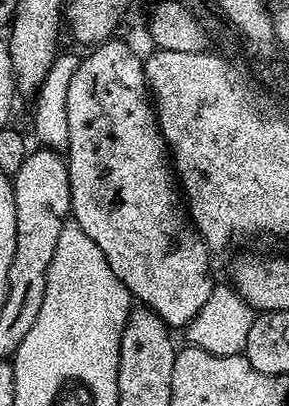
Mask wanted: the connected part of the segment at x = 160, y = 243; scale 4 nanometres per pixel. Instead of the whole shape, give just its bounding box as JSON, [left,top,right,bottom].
[64,41,212,329]

